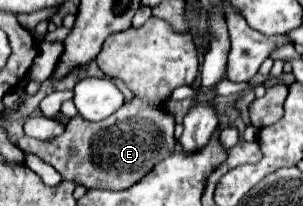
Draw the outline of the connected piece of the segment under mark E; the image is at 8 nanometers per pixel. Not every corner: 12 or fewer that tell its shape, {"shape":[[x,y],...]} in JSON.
{"shape":[[166,20],[110,34],[96,56],[136,98],[20,150],[86,188],[124,190],[172,154],[160,108],[200,66]]}

